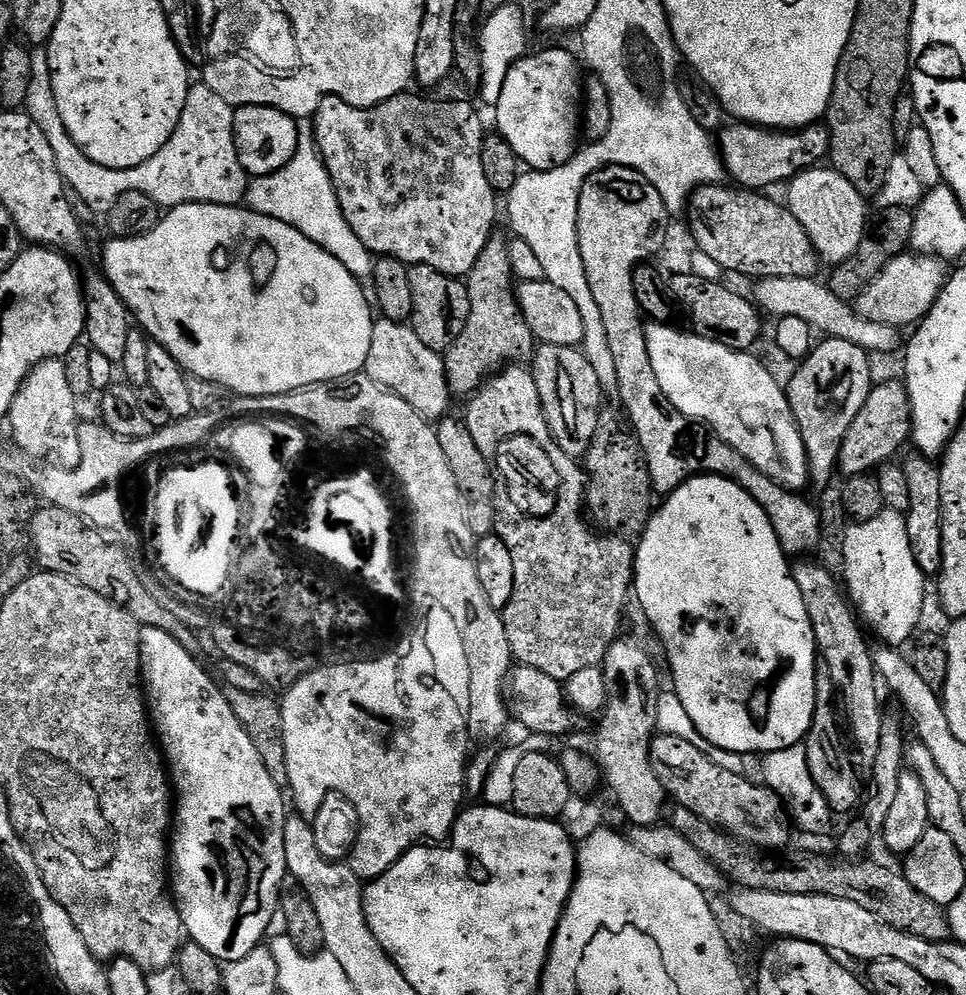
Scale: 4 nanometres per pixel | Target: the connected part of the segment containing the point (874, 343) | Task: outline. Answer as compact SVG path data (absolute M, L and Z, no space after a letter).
M766 278L755 281L756 289L750 292L750 296L756 307L767 315L769 312L772 318L802 318L802 322L812 327L813 333L823 334L834 340L854 342L854 346L858 346L863 352L892 352L899 346L901 329L889 324L863 320L856 311L850 310L849 301L838 298L838 294L830 291L827 283L820 281L819 284L818 281L816 278Z

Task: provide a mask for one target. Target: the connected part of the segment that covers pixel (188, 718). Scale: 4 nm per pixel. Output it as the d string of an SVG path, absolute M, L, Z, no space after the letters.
M141 627L140 667L150 723L174 785L170 888L191 943L230 965L265 943L264 935L272 924L272 915L277 915L280 887L288 875L284 831L289 813L284 812L286 796L281 785L266 774L266 766L262 766L262 758L258 758L254 742L250 742L246 730L238 718L234 718L234 710L230 710L224 688L208 677L207 670L196 659L174 637L166 634L166 630Z

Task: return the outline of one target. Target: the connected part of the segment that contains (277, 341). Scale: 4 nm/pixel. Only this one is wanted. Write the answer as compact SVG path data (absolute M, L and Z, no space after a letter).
M183 204L165 211L162 219L152 227L152 231L125 240L112 238L109 241L104 248L105 269L103 268L108 281L128 307L135 323L159 347L169 352L189 377L220 384L229 393L237 392L240 398L280 398L276 396L284 396L287 392L296 394L301 388L311 388L314 384L331 384L333 380L364 372L364 363L370 354L374 323L374 308L370 303L369 293L365 285L364 288L360 285L363 283L358 277L350 274L350 270L346 270L342 262L338 262L338 258L322 250L322 246L310 242L310 238L294 230L294 226L286 226L286 222L278 222L278 218L266 218L247 206L231 208L217 204Z

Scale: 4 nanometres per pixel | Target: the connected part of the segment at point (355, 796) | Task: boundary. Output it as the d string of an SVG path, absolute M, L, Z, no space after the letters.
M386 660L386 666L384 666L386 676L382 676L382 664L379 663L363 665L348 663L318 667L300 677L300 681L289 692L283 693L282 703L280 704L282 734L286 746L286 774L288 775L286 788L290 793L291 803L292 800L296 803L295 811L299 815L312 818L316 815L319 807L322 806L323 799L326 798L328 792L337 792L346 797L357 808L358 818L360 819L360 833L358 833L356 844L350 853L350 866L362 882L377 880L382 873L390 870L390 866L398 863L412 848L423 845L425 842L447 841L452 835L452 828L456 825L456 818L462 811L462 805L465 803L463 800L466 800L464 770L468 767L470 759L470 751L468 752L470 737L466 726L466 718L462 714L458 702L454 702L454 698L444 687L441 685L434 686L432 682L428 682L426 686L420 686L422 688L422 698L406 696L410 692L410 688L414 688L414 686L408 684L408 688L406 688L406 682L400 682L400 680L392 678L394 664L396 664L396 660Z

